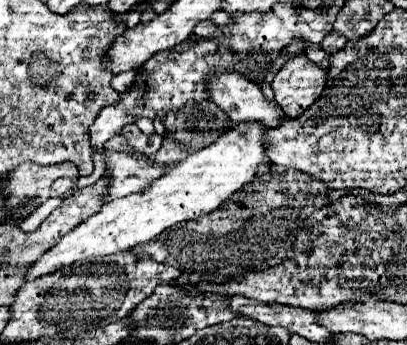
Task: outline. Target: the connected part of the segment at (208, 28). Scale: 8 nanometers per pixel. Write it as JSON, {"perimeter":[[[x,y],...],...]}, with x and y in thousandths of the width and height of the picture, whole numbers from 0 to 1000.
{"perimeter":[[[509,55],[509,61],[494,61],[494,67],[484,67],[484,72],[479,72],[474,101],[489,101],[489,107],[509,113],[509,107],[514,107],[514,101],[523,101],[528,90],[533,90],[533,72],[523,72],[523,67]]]}

